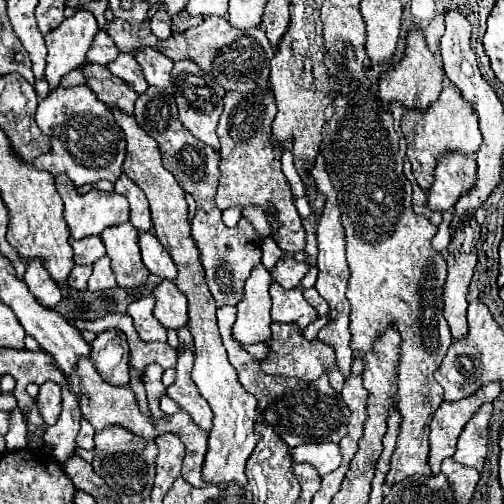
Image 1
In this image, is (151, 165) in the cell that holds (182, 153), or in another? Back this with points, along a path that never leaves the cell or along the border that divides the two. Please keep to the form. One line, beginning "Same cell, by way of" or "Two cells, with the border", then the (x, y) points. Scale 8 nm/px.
Two cells, with the border (133, 114), (137, 123), (157, 141), (161, 150), (163, 165), (173, 173), (175, 179), (177, 179), (179, 185), (186, 193)

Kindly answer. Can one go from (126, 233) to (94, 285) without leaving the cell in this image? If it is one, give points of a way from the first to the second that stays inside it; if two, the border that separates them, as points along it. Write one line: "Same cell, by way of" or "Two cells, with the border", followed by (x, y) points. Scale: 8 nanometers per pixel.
Two cells, with the border (106, 256), (109, 257), (109, 259), (111, 260), (112, 270), (115, 274), (118, 286)

